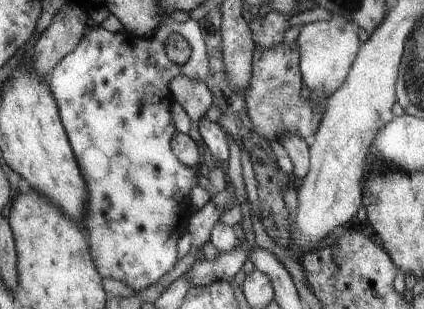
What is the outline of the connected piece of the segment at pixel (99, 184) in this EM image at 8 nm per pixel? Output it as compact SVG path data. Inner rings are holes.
M164 16L148 38L137 37L125 29L110 32L101 25L87 29L79 45L46 77L87 183L87 215L80 224L89 232L93 261L103 277L122 281L137 293L143 293L146 287L153 289L154 283L159 283L176 264L177 242L187 230L191 217L191 189L198 184L198 171L186 166L172 149L172 137L176 133L168 85L178 75L204 82L209 75L209 55L198 21L190 18L175 22L170 16ZM171 33L179 33L190 48L190 56L183 65L171 62L165 53L165 40Z

